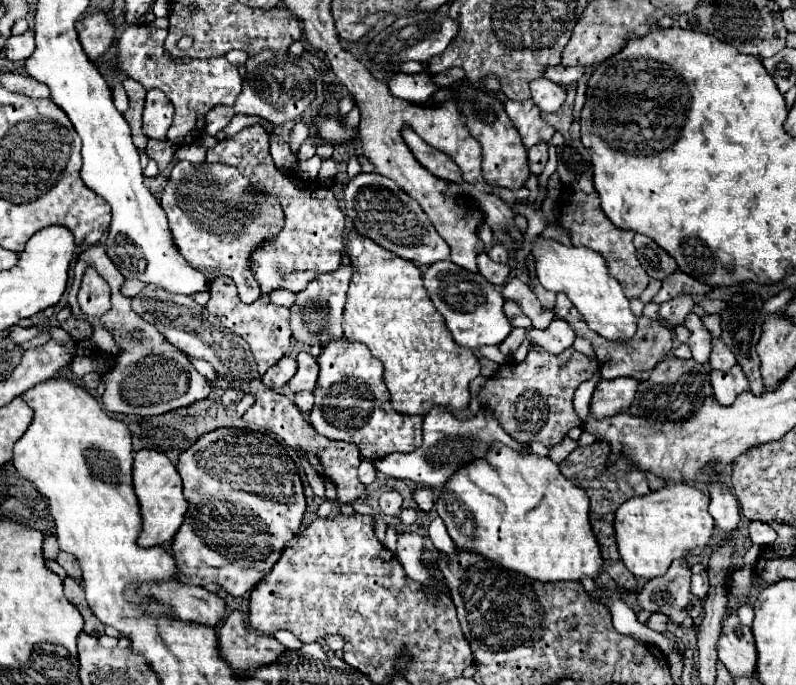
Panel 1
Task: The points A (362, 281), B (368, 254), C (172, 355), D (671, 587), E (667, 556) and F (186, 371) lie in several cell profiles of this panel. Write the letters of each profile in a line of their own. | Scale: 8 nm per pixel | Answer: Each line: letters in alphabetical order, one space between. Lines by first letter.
A B
C F
D
E

